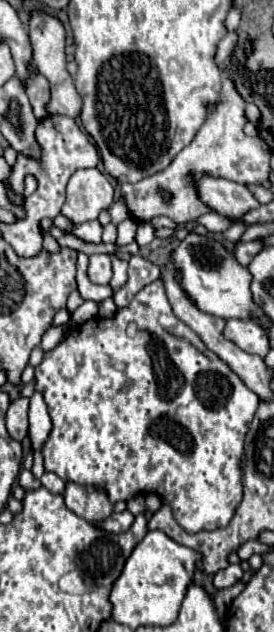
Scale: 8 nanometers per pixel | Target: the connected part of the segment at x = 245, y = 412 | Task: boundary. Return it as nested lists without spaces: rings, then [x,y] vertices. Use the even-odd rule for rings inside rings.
[[[156,279],[154,283],[146,285],[138,295],[132,299],[132,303],[124,309],[118,309],[114,317],[110,319],[90,319],[84,325],[78,325],[70,331],[70,335],[52,351],[44,355],[44,361],[36,367],[36,391],[40,391],[46,399],[50,417],[52,417],[52,431],[42,445],[44,455],[44,467],[46,471],[56,473],[66,483],[78,483],[78,485],[94,485],[102,487],[110,499],[110,503],[128,501],[136,495],[148,495],[158,493],[166,505],[172,507],[172,515],[178,525],[186,529],[186,533],[198,533],[202,529],[214,531],[220,527],[226,527],[230,519],[234,517],[234,511],[238,503],[242,501],[242,455],[244,455],[244,437],[252,423],[252,417],[258,409],[258,395],[250,391],[234,371],[230,371],[228,365],[222,365],[220,359],[210,353],[202,341],[186,329],[186,325],[176,319],[172,313],[172,307],[166,297],[166,289],[162,279]]]

